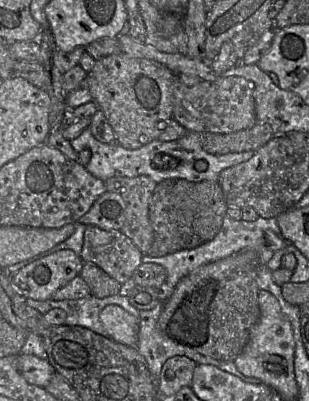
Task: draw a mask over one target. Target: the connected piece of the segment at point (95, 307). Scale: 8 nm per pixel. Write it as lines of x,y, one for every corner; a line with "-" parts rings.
121,294
112,295
105,298
96,298
92,295
81,299
73,300
45,300
39,301
26,299
26,304
42,315
52,309
62,309
66,313
64,325
82,326
96,334
107,337
107,334
100,321
100,312
108,305
118,305
131,315
140,319
140,311
134,308
127,296

